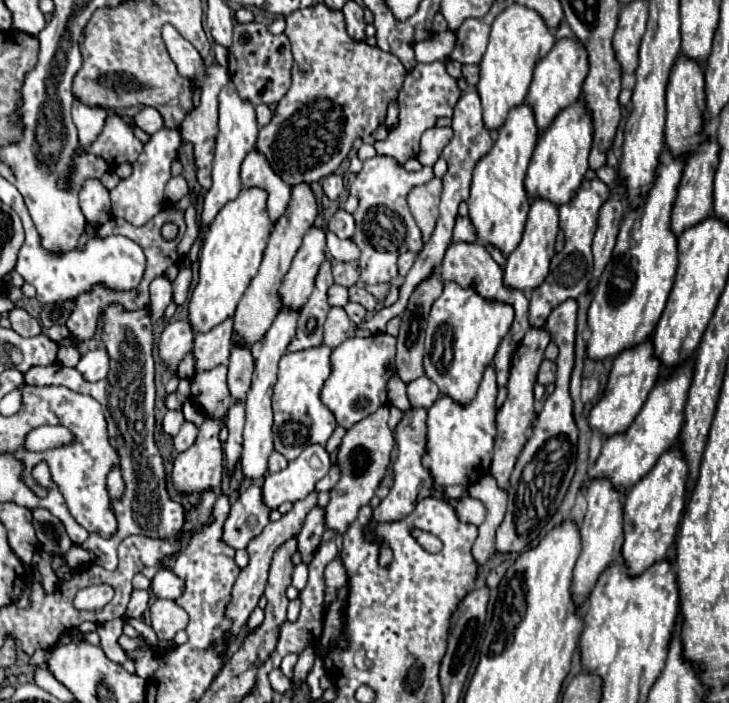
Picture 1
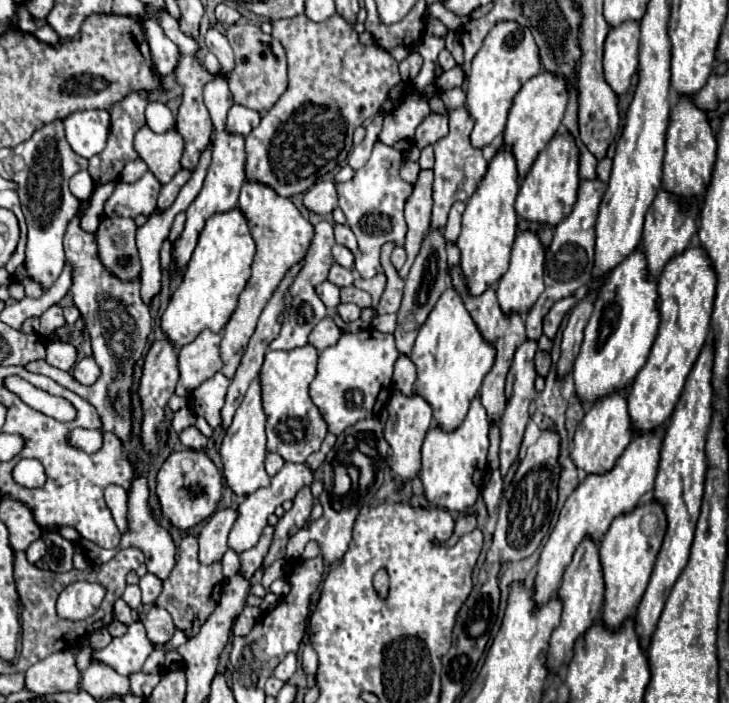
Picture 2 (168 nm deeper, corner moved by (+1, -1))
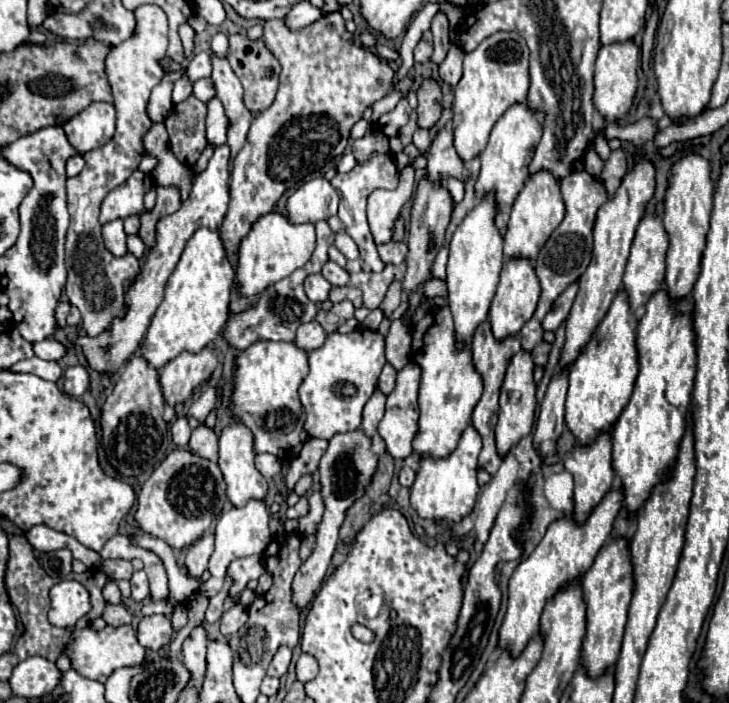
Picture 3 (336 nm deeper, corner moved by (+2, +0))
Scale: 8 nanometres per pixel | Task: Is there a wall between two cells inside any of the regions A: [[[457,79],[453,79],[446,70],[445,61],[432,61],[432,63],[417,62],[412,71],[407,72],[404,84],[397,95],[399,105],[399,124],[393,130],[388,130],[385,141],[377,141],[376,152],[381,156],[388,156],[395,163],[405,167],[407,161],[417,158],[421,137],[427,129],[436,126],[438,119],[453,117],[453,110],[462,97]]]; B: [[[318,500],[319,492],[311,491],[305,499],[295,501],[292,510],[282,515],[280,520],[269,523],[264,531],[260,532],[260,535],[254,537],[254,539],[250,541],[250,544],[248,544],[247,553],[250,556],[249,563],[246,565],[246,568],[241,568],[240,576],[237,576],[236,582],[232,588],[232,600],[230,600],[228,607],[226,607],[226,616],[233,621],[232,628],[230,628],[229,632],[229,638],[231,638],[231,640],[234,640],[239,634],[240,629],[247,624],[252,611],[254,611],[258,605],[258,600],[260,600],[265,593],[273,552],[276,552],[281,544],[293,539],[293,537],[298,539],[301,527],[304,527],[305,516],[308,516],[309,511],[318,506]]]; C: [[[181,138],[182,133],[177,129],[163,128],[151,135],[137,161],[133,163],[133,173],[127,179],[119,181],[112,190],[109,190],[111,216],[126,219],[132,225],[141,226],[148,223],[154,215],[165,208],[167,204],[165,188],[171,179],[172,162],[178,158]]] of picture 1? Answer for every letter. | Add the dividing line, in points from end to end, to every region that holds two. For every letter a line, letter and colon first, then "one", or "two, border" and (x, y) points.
A: one
B: one
C: one

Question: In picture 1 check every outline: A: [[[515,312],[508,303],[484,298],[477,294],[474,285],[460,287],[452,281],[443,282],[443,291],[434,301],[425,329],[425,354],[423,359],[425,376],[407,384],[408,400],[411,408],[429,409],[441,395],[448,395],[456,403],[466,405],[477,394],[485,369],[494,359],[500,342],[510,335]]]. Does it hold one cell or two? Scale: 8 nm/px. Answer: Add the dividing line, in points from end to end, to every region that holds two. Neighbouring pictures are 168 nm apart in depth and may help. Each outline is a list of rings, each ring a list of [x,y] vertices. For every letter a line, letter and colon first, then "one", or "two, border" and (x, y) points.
A: two, border (425, 376), (437, 386), (441, 394)

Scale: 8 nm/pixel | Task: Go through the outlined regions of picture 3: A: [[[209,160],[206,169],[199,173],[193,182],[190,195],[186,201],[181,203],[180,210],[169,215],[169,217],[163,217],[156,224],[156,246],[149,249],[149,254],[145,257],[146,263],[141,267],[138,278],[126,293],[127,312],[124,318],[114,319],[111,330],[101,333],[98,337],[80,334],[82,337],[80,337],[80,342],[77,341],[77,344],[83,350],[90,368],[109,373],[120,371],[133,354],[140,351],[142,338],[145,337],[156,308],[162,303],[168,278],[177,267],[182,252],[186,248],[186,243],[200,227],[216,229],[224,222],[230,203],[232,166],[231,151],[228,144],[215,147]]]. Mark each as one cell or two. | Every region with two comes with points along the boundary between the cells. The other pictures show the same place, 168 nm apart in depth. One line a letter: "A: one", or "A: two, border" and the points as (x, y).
A: one

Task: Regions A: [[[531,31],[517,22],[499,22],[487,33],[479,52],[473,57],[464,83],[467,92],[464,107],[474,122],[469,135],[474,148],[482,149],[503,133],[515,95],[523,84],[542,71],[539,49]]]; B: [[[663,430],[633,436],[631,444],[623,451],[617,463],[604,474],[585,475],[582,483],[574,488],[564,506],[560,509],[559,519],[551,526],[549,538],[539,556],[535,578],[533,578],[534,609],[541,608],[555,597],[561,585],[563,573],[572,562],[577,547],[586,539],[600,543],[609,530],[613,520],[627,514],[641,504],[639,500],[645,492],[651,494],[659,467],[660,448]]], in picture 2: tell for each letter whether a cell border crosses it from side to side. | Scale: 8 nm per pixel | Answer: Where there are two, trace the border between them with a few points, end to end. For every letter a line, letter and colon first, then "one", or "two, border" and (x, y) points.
A: one
B: one

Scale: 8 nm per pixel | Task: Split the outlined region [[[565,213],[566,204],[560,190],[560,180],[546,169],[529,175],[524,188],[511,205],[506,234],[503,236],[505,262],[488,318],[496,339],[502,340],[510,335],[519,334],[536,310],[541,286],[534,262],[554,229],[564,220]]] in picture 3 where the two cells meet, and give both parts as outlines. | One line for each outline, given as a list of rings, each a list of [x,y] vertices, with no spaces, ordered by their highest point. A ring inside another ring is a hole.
[[[546,169],[529,175],[524,188],[511,205],[506,234],[503,236],[505,258],[527,257],[534,263],[542,246],[564,220],[565,213],[566,204],[560,190],[560,180]]]
[[[527,257],[505,258],[500,274],[500,282],[489,309],[488,319],[494,337],[502,340],[510,335],[519,334],[523,325],[528,322],[536,310],[540,295],[540,280],[536,275],[533,261]]]

